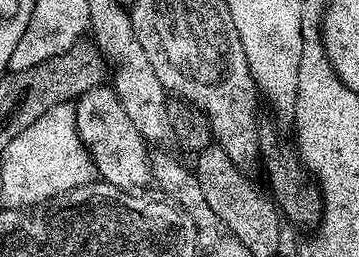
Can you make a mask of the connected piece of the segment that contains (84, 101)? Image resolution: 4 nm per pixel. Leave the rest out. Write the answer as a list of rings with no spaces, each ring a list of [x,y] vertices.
[[[108,84],[87,91],[75,102],[77,110],[77,130],[81,143],[93,160],[96,176],[108,185],[120,189],[141,191],[151,181],[151,149],[146,139],[127,117],[123,105],[119,103],[117,92]]]

